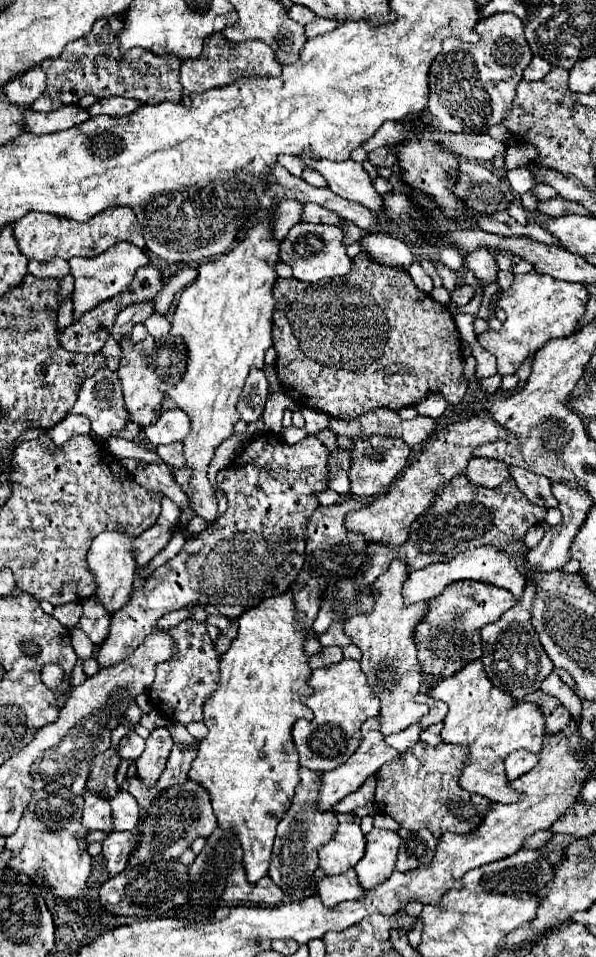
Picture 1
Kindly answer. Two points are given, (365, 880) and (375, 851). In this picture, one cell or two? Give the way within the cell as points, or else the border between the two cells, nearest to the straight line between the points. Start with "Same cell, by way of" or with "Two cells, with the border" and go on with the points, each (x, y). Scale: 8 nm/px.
Same cell, by way of (378, 866)

